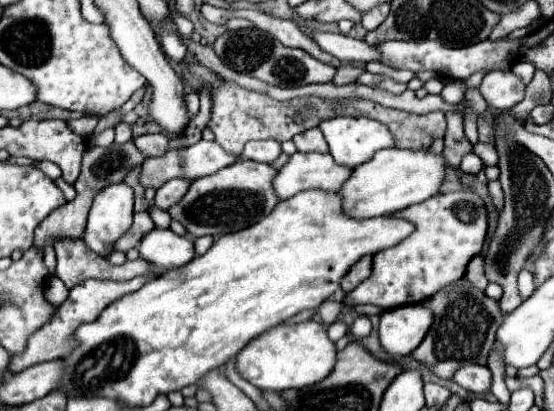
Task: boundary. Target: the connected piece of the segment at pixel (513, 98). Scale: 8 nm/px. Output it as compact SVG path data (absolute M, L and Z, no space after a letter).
M491 71L485 75L479 91L491 109L507 111L523 99L525 85L513 71Z

